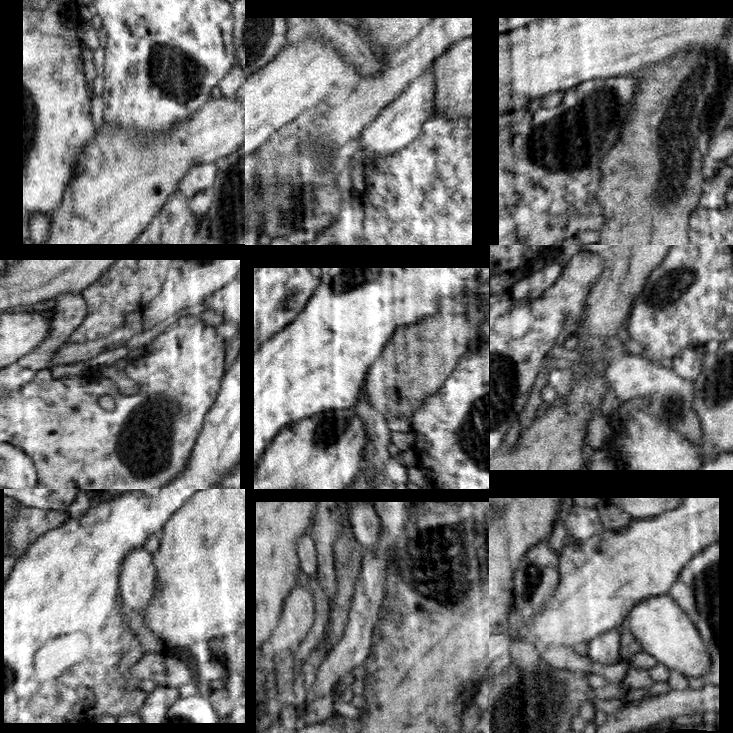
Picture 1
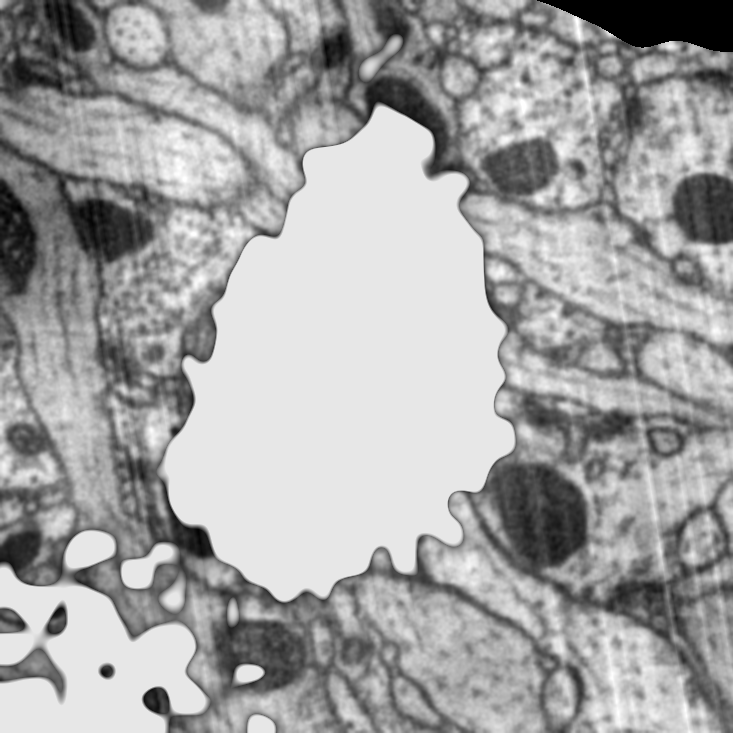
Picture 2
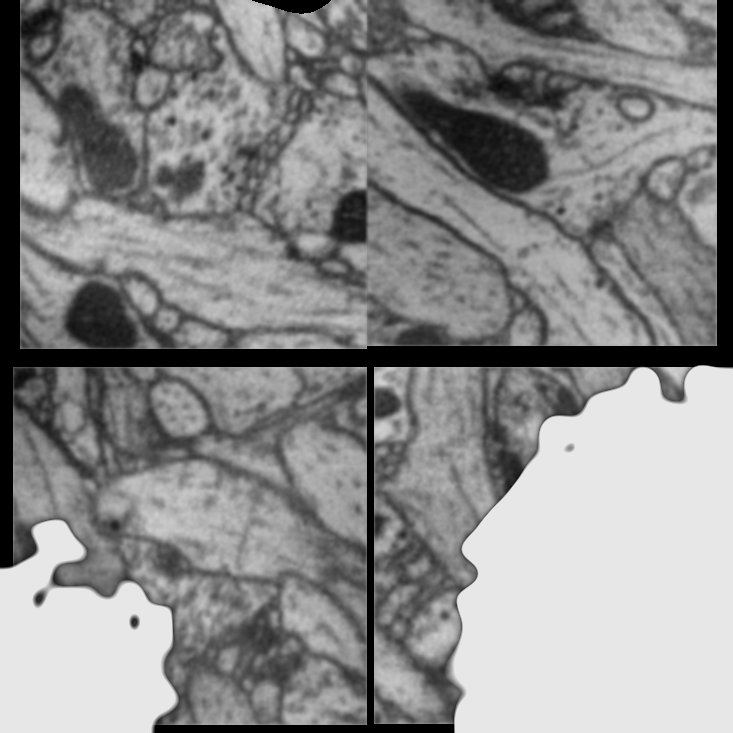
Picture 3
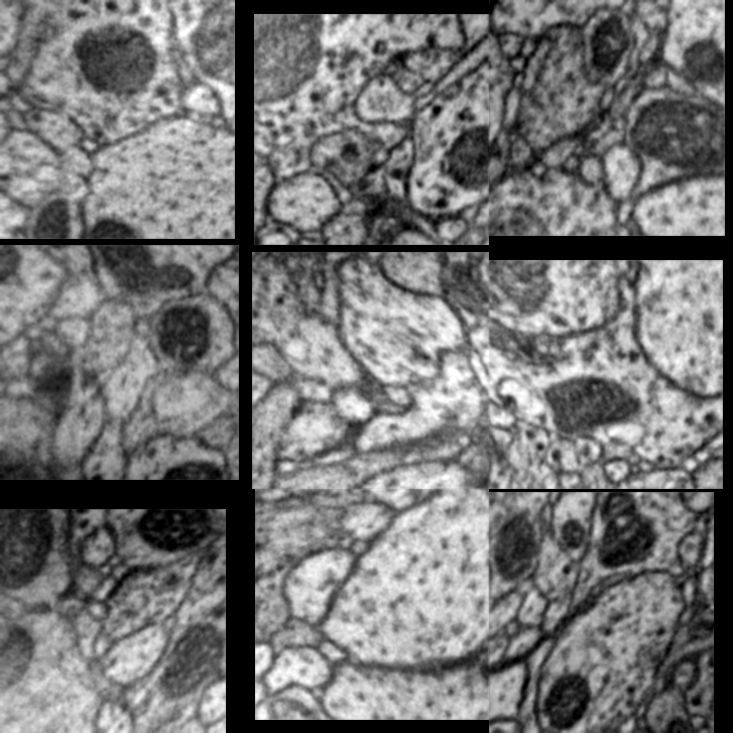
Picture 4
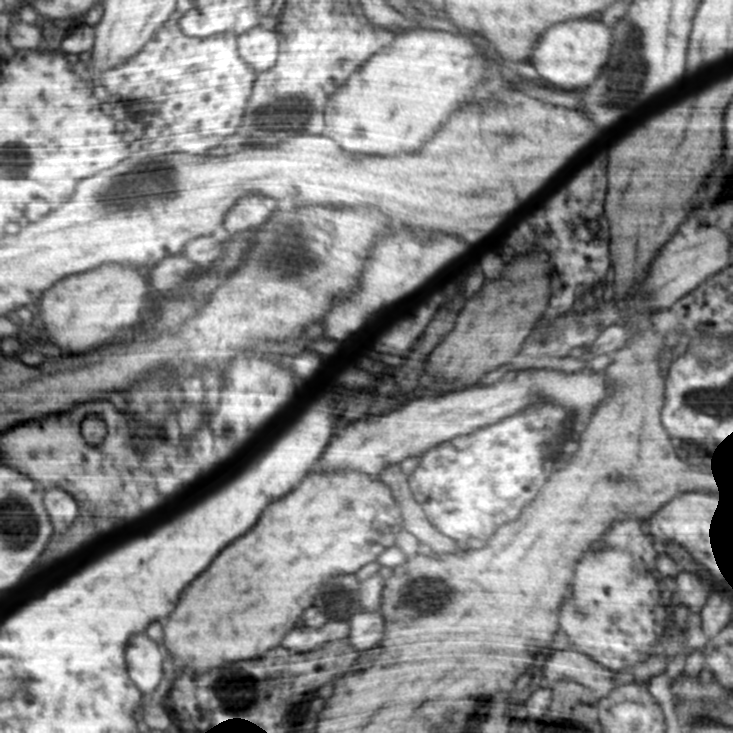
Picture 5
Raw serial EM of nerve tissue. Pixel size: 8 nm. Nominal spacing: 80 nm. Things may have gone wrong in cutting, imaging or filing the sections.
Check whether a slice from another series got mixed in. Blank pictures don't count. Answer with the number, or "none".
4

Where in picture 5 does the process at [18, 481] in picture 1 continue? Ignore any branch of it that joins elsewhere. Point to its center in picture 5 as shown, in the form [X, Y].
[63, 509]

